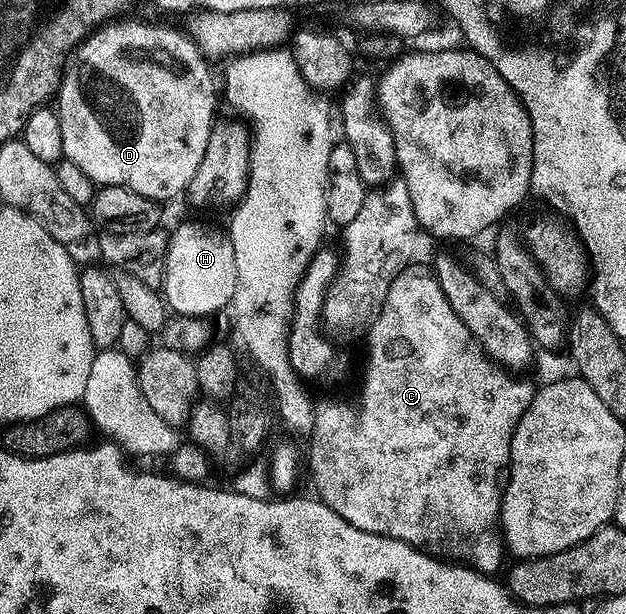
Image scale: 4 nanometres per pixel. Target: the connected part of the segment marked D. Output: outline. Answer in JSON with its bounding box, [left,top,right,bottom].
[57,18,216,202]

